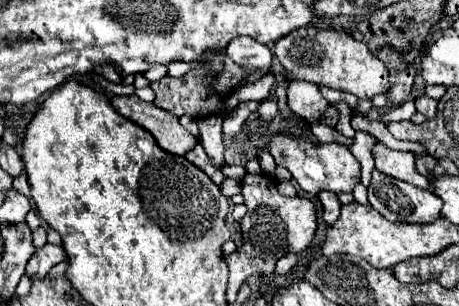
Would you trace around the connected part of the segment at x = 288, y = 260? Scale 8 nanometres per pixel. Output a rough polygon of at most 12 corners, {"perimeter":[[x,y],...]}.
{"perimeter":[[290,252],[276,262],[275,272],[286,274],[296,264],[296,256]]}

